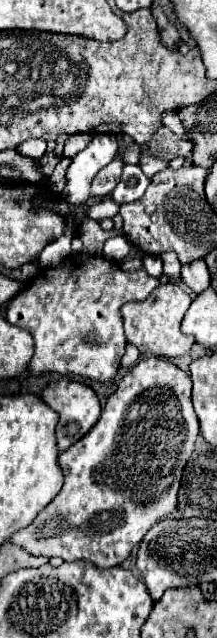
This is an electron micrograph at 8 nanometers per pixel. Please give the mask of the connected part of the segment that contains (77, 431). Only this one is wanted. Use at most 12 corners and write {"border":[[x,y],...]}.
{"border":[[56,380],[40,398],[58,412],[56,444],[64,452],[100,418],[96,392]]}

